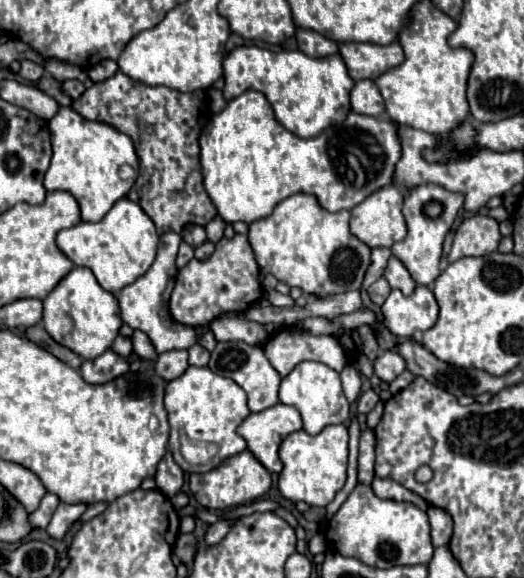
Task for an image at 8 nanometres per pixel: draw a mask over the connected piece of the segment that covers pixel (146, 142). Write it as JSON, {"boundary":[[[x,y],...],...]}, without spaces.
{"boundary":[[[116,72],[112,78],[92,84],[78,100],[72,102],[72,108],[86,120],[106,122],[114,126],[118,132],[128,134],[132,138],[136,146],[136,154],[140,158],[140,168],[138,168],[138,178],[132,190],[128,192],[128,198],[142,206],[142,210],[152,218],[160,236],[166,232],[180,234],[186,224],[206,226],[212,218],[216,218],[218,212],[204,190],[202,174],[198,166],[198,138],[206,120],[210,118],[210,108],[208,108],[204,90],[178,92],[164,86],[148,86],[148,84],[128,78],[122,72]]]}

